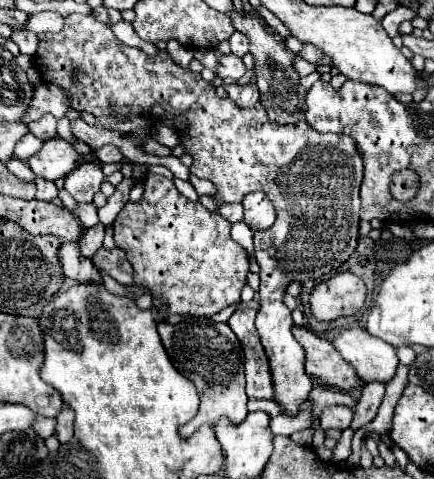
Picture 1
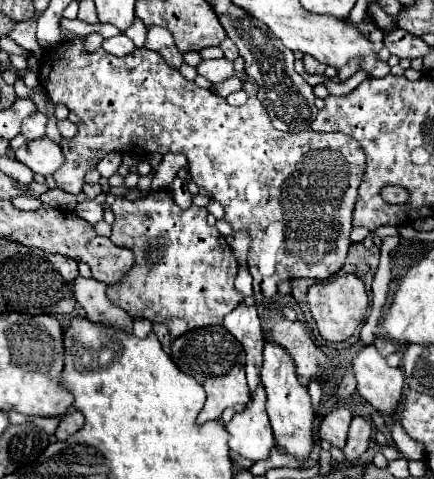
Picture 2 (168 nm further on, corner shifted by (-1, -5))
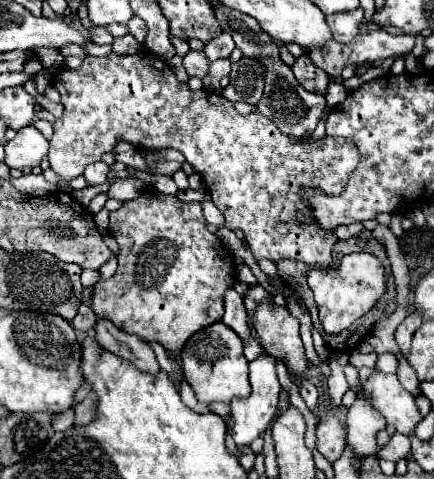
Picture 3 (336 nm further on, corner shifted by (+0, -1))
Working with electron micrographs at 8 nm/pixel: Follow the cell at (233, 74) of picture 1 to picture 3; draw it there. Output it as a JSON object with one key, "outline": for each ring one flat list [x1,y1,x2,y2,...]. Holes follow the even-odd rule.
{"outline":[[189,51,185,57,183,57,183,67,187,69,187,73,193,77,205,77,209,73,209,59,205,53,201,51]]}

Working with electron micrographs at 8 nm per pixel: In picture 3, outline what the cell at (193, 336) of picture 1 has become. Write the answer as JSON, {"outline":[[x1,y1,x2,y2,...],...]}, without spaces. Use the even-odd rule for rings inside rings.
{"outline":[[221,321,197,331,181,351,181,367,189,383,193,383,199,403,211,405,215,401,229,403,239,397,245,399,251,393,249,387,249,369,243,355,243,341]]}

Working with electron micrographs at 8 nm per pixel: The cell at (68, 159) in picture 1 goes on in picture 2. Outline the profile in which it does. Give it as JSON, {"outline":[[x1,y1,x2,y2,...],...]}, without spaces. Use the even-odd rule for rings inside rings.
{"outline":[[48,137,34,139,22,145,14,159,28,165,38,175,54,175,54,171,62,165,62,149]]}

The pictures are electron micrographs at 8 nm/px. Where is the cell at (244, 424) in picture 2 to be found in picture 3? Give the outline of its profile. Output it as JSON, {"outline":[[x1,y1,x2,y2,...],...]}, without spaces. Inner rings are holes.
{"outline":[[265,355,249,363,249,381,251,381,251,395,247,399,233,399,231,401,231,417,233,417,233,439,237,447,251,445,253,439,257,439,271,423,271,419,277,413,277,401,281,385,277,381,275,373,275,359]]}

